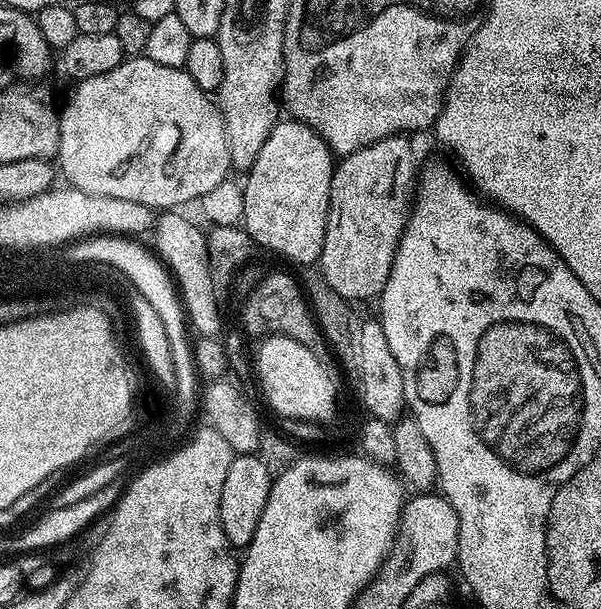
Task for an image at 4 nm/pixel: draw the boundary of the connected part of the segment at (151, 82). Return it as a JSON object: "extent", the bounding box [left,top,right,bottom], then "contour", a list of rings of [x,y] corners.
{"extent":[56,56,230,211],"contour":[[[147,56],[130,57],[119,63],[115,71],[107,71],[107,75],[95,75],[95,79],[83,79],[76,82],[73,94],[69,97],[65,109],[60,110],[61,126],[59,127],[59,151],[56,160],[59,162],[60,172],[66,177],[68,184],[74,189],[82,189],[91,195],[103,195],[111,199],[131,199],[131,203],[143,203],[154,211],[176,210],[179,205],[185,205],[188,201],[196,202],[207,191],[219,187],[221,181],[230,176],[229,148],[227,147],[227,135],[225,124],[221,118],[221,110],[216,100],[211,99],[210,94],[203,92],[191,79],[191,75],[184,68],[172,69],[163,67],[163,63],[155,63]]]}

